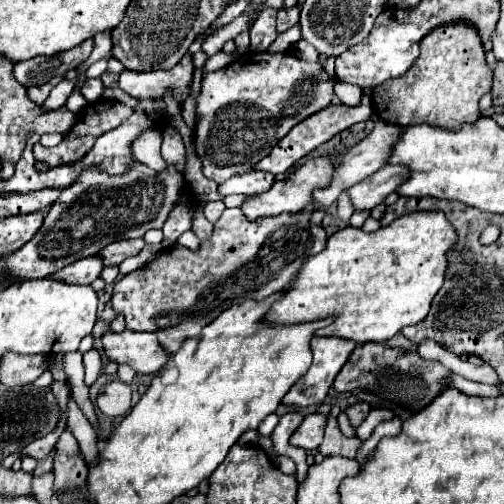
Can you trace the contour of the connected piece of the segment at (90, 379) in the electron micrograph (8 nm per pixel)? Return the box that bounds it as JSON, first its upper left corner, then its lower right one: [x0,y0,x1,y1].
[83,349,102,387]

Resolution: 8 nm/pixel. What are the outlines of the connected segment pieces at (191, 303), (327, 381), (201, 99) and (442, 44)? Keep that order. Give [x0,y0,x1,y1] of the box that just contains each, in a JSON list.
[[112,206,328,352],[282,336,356,406],[196,52,332,184],[374,22,492,130]]

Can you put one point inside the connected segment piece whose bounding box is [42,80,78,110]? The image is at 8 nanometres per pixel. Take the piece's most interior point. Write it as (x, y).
(58, 96)

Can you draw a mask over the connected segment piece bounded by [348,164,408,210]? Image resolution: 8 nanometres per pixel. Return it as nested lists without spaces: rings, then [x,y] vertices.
[[[384,166],[372,176],[364,178],[362,182],[348,188],[348,194],[352,198],[352,204],[356,210],[372,210],[374,206],[382,204],[384,198],[398,190],[402,182],[406,182],[406,166]]]

